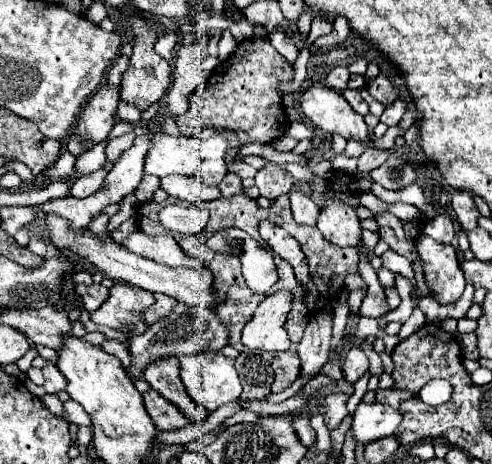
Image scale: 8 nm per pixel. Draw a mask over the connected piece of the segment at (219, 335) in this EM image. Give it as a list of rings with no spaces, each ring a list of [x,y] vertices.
[[[177,305],[173,313],[151,325],[143,335],[137,335],[129,339],[129,355],[131,365],[127,369],[127,375],[131,381],[137,381],[143,377],[147,365],[163,359],[163,357],[175,357],[181,353],[201,353],[201,351],[219,351],[227,343],[227,327],[219,321],[219,317],[211,309],[199,309],[189,305]]]

